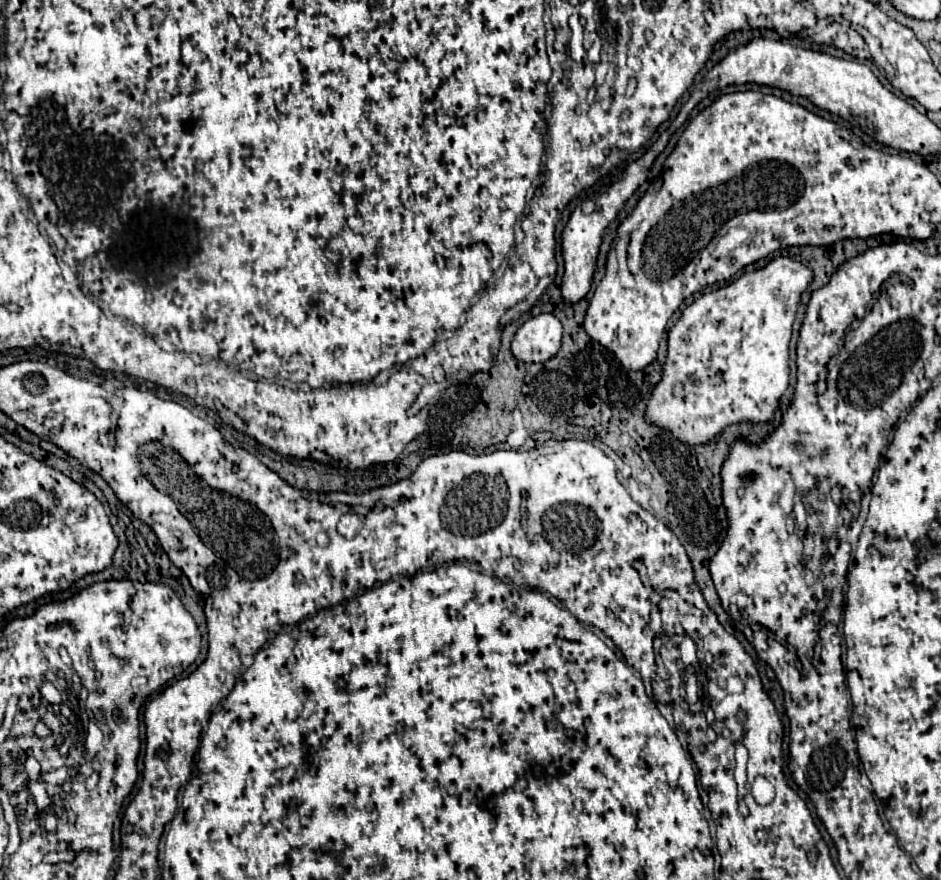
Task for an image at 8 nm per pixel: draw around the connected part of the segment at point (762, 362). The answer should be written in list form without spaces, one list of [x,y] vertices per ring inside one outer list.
[[[774,258],[766,268],[746,272],[726,288],[710,292],[708,296],[704,294],[704,298],[692,302],[678,320],[686,324],[686,330],[670,330],[664,376],[650,396],[646,410],[648,420],[690,446],[702,444],[718,436],[726,426],[742,420],[772,420],[780,396],[788,388],[788,344],[792,336],[792,322],[796,318],[800,294],[806,290],[810,280],[812,272],[804,264],[792,258]]]

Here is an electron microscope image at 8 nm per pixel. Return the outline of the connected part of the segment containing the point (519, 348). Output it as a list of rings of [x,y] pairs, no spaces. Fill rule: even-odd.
[[[540,314],[524,322],[514,340],[512,352],[520,362],[546,362],[562,346],[562,324],[554,314]]]

